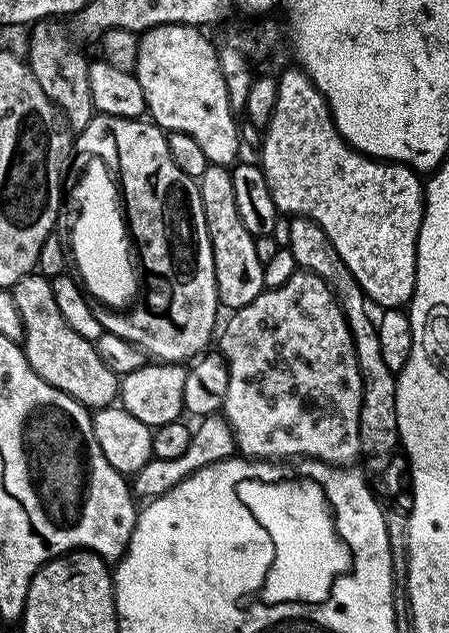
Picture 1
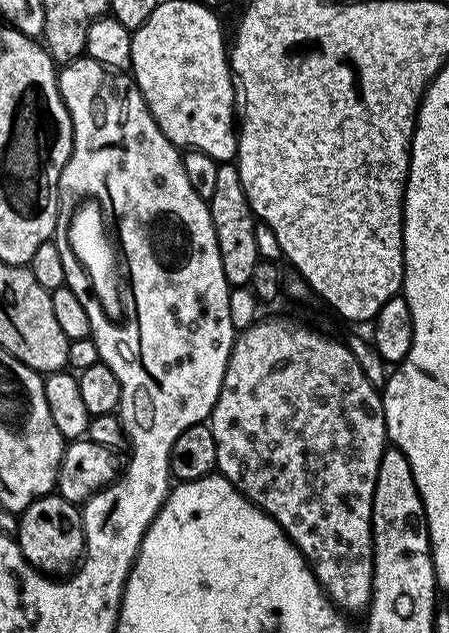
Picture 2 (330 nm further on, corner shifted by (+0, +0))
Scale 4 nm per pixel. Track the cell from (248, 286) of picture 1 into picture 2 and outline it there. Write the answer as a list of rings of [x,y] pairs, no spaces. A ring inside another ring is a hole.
[[[224,162],[220,164],[214,198],[208,201],[208,209],[212,215],[214,234],[222,258],[222,270],[226,274],[229,285],[251,285],[254,266],[261,260],[258,254],[258,242],[256,241],[258,221],[252,215],[252,208],[246,198],[246,190],[242,190],[240,171],[236,169],[235,163]]]

